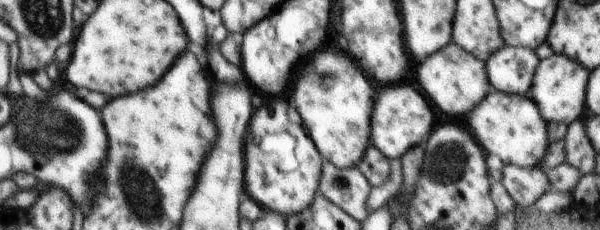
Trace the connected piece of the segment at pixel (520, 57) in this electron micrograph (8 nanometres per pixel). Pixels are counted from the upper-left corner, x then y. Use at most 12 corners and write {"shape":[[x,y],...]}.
{"shape":[[505,45],[485,61],[491,89],[527,96],[535,49]]}

